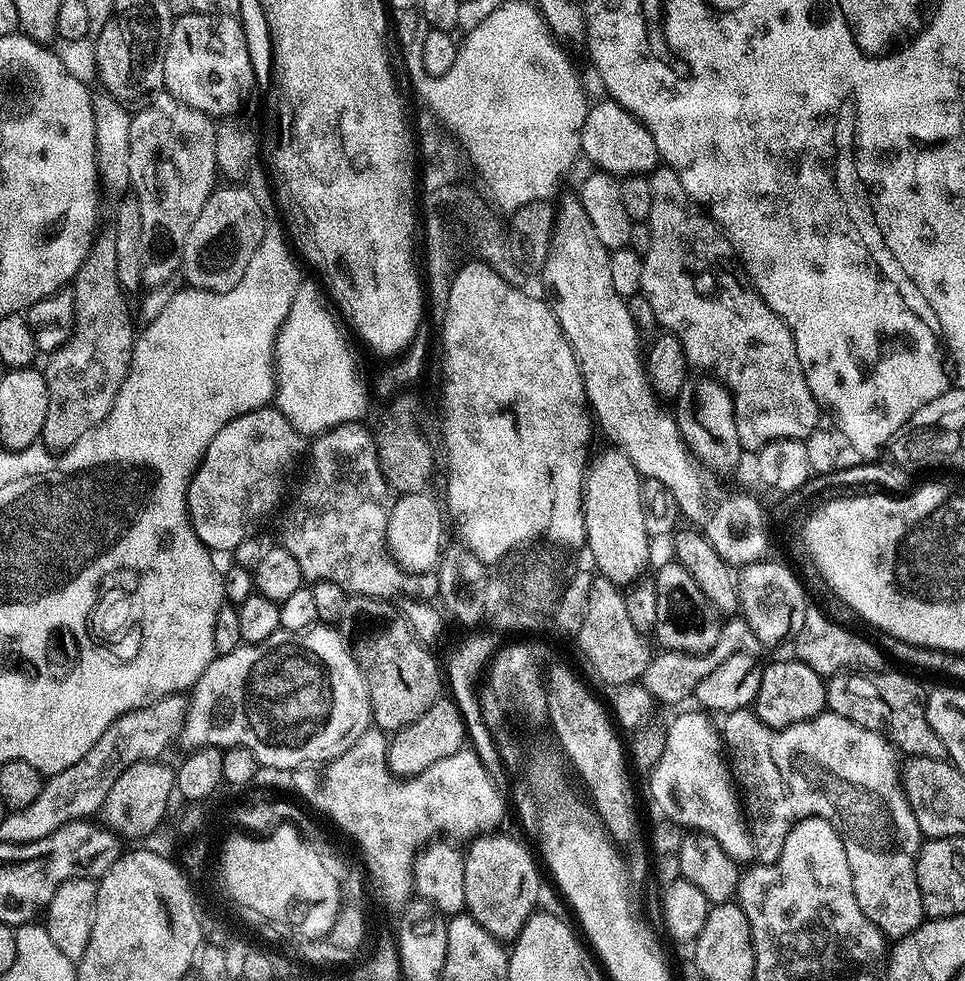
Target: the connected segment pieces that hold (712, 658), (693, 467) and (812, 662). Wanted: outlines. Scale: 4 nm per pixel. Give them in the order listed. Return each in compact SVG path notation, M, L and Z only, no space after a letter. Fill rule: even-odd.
M728 618L720 625L718 642L714 642L714 646L708 652L687 656L685 652L657 651L646 666L642 683L644 689L652 697L672 696L673 702L680 704L687 696L689 699L695 693L698 682L702 682L702 678L706 678L706 674L711 674L717 666L722 666L722 662L726 662L726 658L730 658L730 654L738 654L739 652L756 654L761 651L761 648L762 645L755 636L754 631L750 630L750 626L747 625L743 618Z
M575 195L566 197L560 208L558 204L552 226L552 244L548 248L542 275L544 284L552 295L550 303L556 320L576 356L588 395L588 407L592 410L599 431L600 428L604 431L605 438L612 443L609 445L628 455L643 479L658 478L658 482L662 482L662 486L666 486L666 490L674 494L674 502L678 502L685 517L698 515L700 503L704 500L704 484L700 481L701 469L680 436L675 415L669 409L667 412L666 409L660 408L664 406L661 406L652 390L642 352L640 356L641 333L636 330L634 318L630 318L627 299L620 296L618 290L614 290L614 282L610 278L610 249L598 242L598 234L594 234L594 226L590 226L590 218L586 218L586 210Z
M809 606L802 621L802 628L794 635L795 659L810 666L810 670L814 670L814 674L825 678L841 675L845 670L859 670L865 674L885 671L885 653L881 652L869 637L867 640L866 637L859 636L858 633L852 631L856 630L843 624L835 624L825 614L823 608Z

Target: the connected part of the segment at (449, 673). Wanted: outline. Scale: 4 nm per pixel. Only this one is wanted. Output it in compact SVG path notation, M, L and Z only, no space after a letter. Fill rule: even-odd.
M476 630L467 633L466 638L462 639L453 650L448 658L448 662L444 664L444 672L446 680L450 682L451 697L455 700L456 705L459 706L460 713L463 716L464 725L467 737L471 745L480 744L482 754L478 757L482 761L485 771L492 777L503 775L504 765L501 761L501 756L494 756L492 748L490 748L490 741L495 739L493 729L489 728L484 720L482 712L482 704L478 698L477 690L478 684L484 678L488 665L491 663L496 651L500 648L500 641L498 642L497 633L489 630L489 632L480 632Z

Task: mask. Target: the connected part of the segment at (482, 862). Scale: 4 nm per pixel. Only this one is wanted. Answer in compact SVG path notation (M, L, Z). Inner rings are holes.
M484 834L473 839L464 852L464 873L466 874L466 902L464 903L467 915L478 922L494 939L501 942L515 941L516 935L526 926L526 922L537 911L536 899L540 896L540 872L536 869L536 860L528 853L524 844L511 840L501 834Z

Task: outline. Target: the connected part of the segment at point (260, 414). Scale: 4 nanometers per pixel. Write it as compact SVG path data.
M275 406L250 410L250 414L242 414L226 422L226 426L222 426L222 430L214 434L214 442L210 442L188 487L188 516L192 519L193 530L209 552L232 554L235 553L238 542L249 539L248 527L252 520L266 515L276 504L276 495L280 492L276 479L299 458L303 448L305 451L305 437L294 430L294 426L290 426L290 422Z

